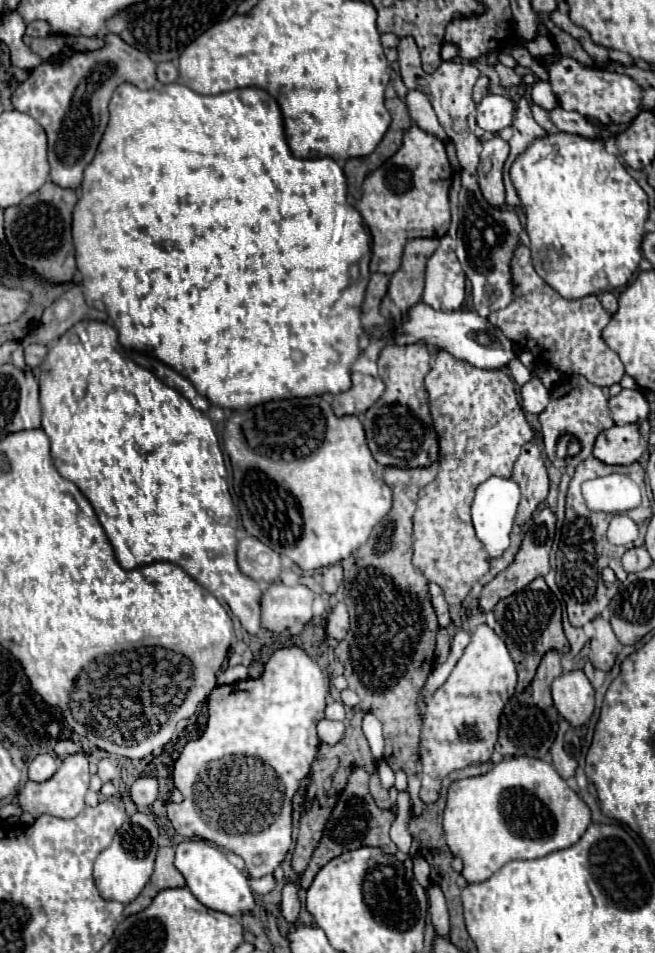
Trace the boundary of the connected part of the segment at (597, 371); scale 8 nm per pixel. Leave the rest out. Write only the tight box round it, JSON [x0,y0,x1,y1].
[489,246,625,388]

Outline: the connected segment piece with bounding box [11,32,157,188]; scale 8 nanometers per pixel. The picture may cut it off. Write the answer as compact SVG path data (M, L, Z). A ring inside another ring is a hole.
M109 32L103 48L91 52L71 52L59 64L47 60L33 68L29 78L13 90L13 108L33 116L47 132L49 174L57 186L77 188L81 184L83 170L93 160L109 120L109 98L123 82L135 84L143 90L153 88L157 84L155 62L147 54L141 54L141 50L123 42L123 38L117 38L117 34Z

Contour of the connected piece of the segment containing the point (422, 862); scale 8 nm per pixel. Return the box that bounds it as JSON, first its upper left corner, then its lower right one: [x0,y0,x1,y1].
[413,856,429,886]

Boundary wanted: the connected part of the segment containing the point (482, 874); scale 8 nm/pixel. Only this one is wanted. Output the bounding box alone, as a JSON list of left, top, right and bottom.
[443,756,591,884]

